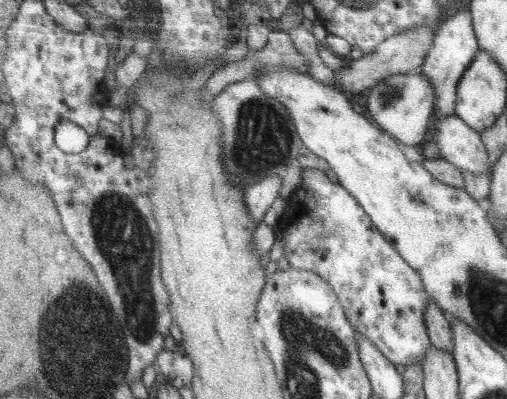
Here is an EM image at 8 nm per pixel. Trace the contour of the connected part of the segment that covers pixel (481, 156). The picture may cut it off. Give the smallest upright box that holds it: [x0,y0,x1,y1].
[435,114,491,174]

